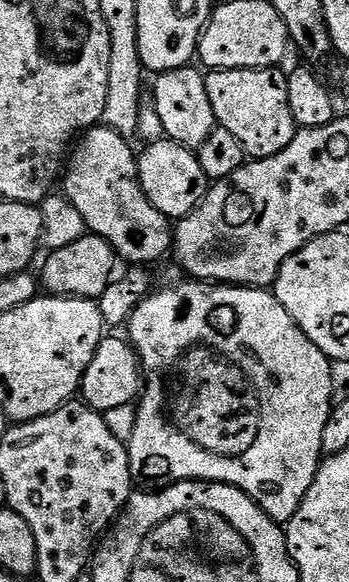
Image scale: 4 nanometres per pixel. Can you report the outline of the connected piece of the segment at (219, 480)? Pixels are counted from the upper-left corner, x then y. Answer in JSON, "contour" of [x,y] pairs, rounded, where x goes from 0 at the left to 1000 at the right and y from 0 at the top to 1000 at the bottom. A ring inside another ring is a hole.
{"contour":[[[521,479],[504,490],[490,490],[481,497],[447,495],[410,512],[393,529],[381,534],[381,541],[364,552],[358,560],[361,577],[387,605],[395,608],[398,625],[407,636],[407,646],[415,649],[415,674],[407,677],[404,687],[393,696],[393,727],[381,734],[381,747],[375,756],[361,759],[364,787],[370,789],[370,802],[375,804],[378,821],[390,828],[398,826],[410,837],[464,837],[473,833],[496,833],[507,826],[599,826],[619,833],[665,833],[691,844],[702,844],[742,869],[756,875],[785,895],[819,899],[840,892],[840,885],[862,871],[862,864],[874,857],[874,851],[885,844],[885,837],[897,830],[897,823],[908,816],[920,794],[928,790],[926,775],[926,742],[948,718],[954,691],[948,687],[948,674],[954,672],[954,651],[948,649],[948,620],[908,598],[891,584],[874,576],[874,569],[862,569],[862,562],[851,562],[851,555],[828,541],[828,534],[817,534],[817,527],[805,527],[805,521],[791,514],[785,502],[768,500],[754,493],[699,493],[693,490],[645,490],[636,486],[607,486],[599,483],[564,483],[556,479]],[[562,596],[590,596],[628,608],[630,613],[650,615],[696,641],[699,648],[719,653],[728,651],[745,665],[759,672],[759,741],[742,749],[742,766],[722,773],[711,785],[679,789],[676,785],[636,785],[610,775],[587,775],[587,768],[576,768],[564,759],[544,758],[527,744],[513,742],[499,729],[467,711],[467,646],[487,637],[490,632],[516,625],[519,615],[539,603]]]}

